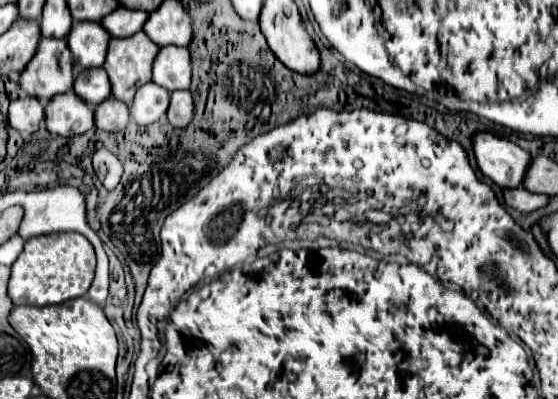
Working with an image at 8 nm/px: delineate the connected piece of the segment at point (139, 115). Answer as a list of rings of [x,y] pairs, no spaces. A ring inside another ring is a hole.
[[[148,82],[138,88],[134,102],[130,106],[130,114],[140,126],[148,126],[158,122],[160,116],[166,114],[168,104],[170,104],[170,92],[158,86],[156,82]]]

